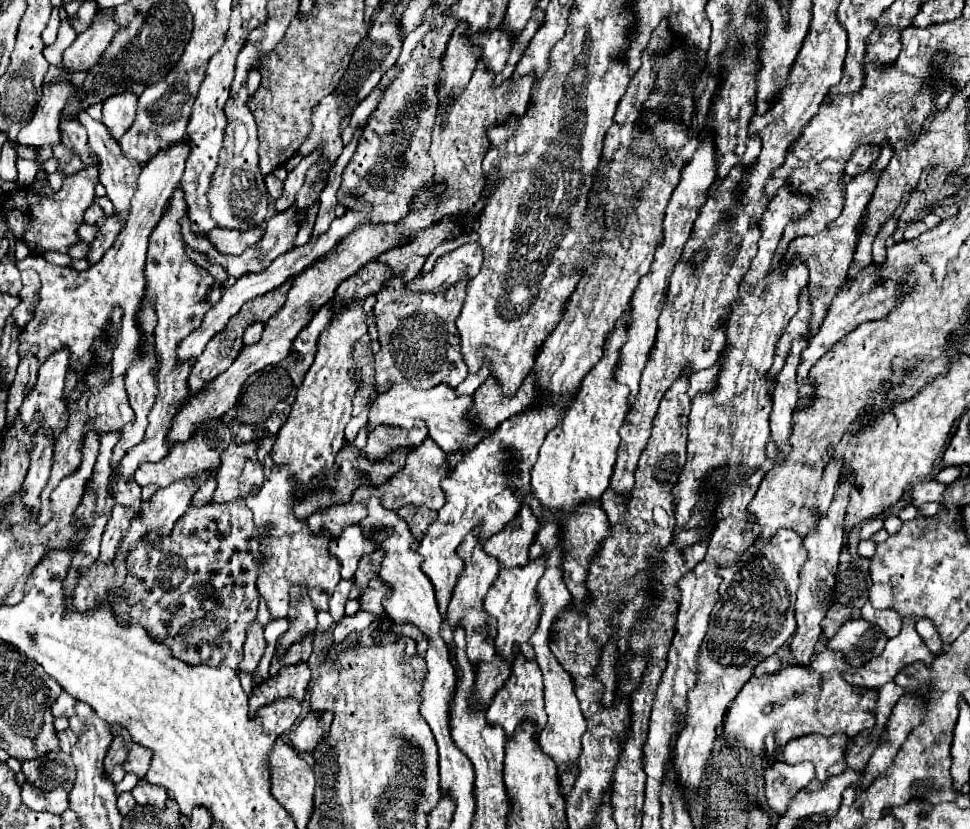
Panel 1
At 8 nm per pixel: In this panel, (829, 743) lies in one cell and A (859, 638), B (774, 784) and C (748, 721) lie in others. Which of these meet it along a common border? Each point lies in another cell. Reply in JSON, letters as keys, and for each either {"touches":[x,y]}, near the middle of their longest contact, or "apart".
{"A":"apart","B":{"touches":[800,762]},"C":{"touches":[818,734]}}

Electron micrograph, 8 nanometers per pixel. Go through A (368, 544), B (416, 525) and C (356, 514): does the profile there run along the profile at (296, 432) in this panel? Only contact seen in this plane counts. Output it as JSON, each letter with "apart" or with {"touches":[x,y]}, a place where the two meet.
{"A":{"touches":[336,559]},"B":"apart","C":{"touches":[319,530]}}

